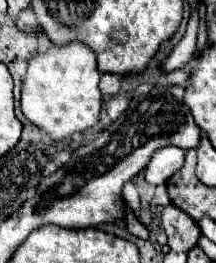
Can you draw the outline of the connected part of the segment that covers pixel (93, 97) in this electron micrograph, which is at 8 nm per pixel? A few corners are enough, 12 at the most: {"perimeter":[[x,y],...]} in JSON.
{"perimeter":[[95,52],[29,60],[21,110],[53,140],[99,122]]}

